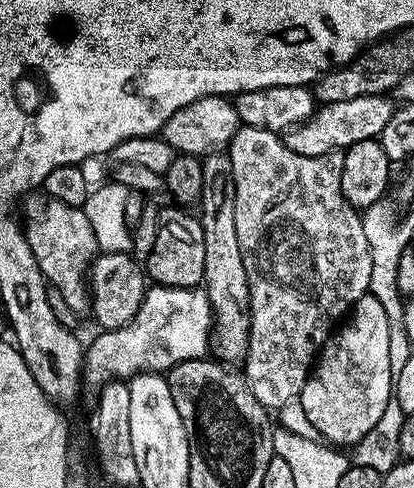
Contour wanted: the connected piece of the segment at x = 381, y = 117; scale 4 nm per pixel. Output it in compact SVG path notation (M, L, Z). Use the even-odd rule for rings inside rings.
M390 95L363 96L348 101L333 102L316 107L314 114L303 124L286 133L285 143L289 150L306 156L328 156L330 152L343 152L357 142L374 140L385 130L385 122L393 118L396 105Z

